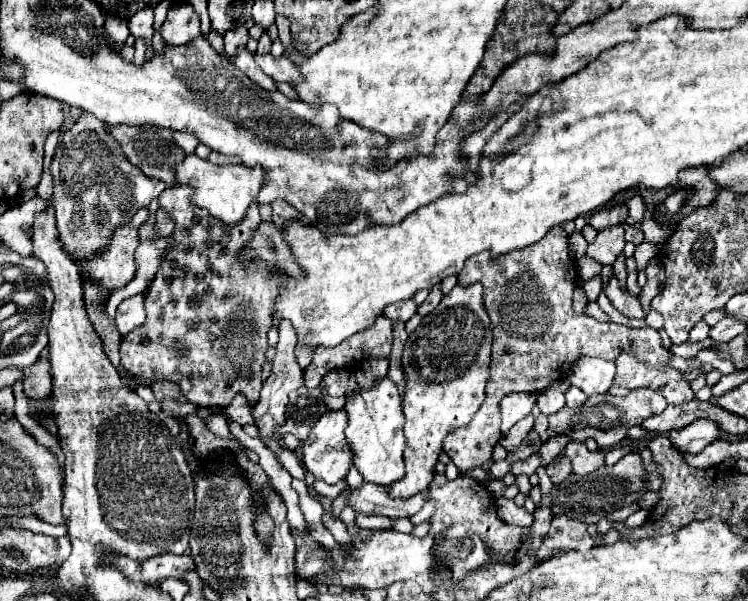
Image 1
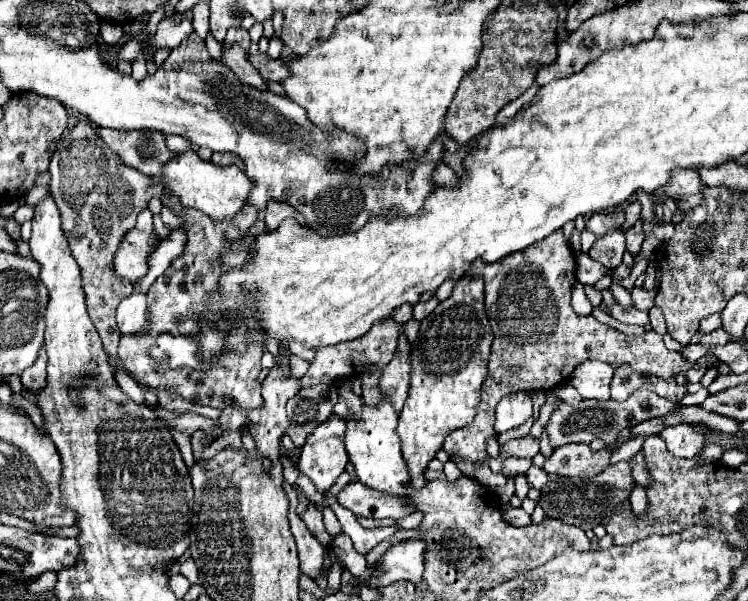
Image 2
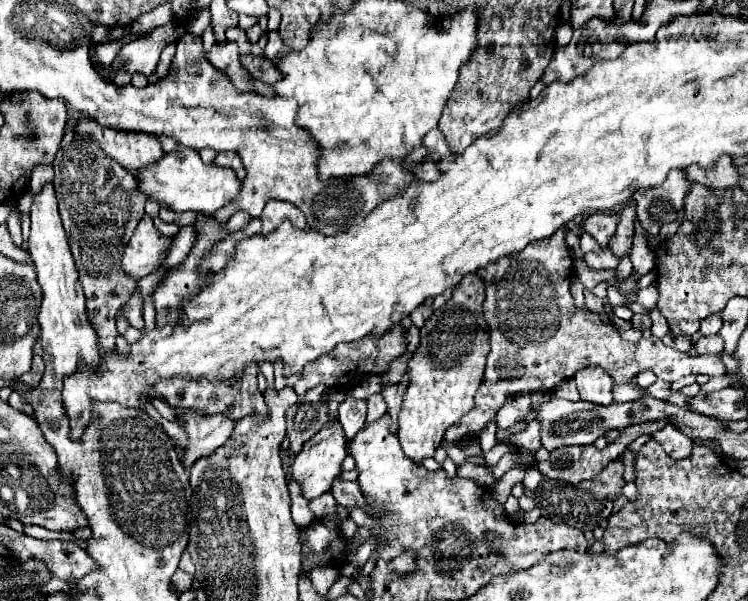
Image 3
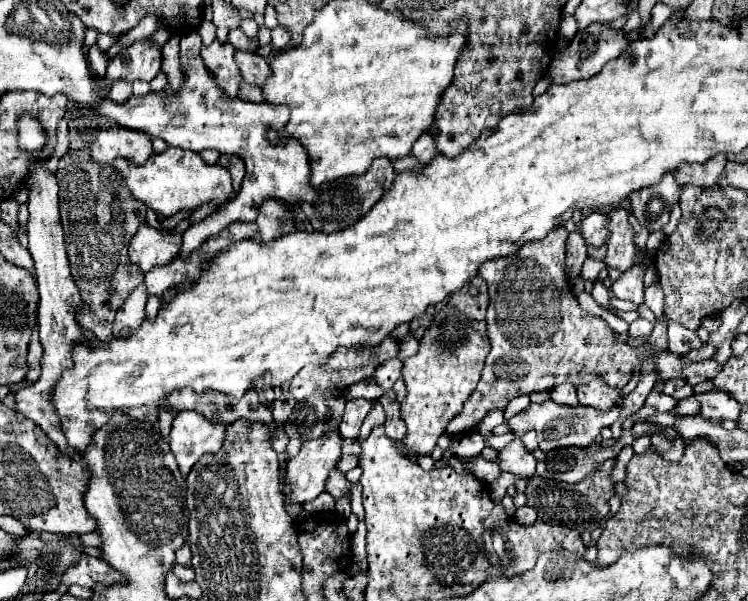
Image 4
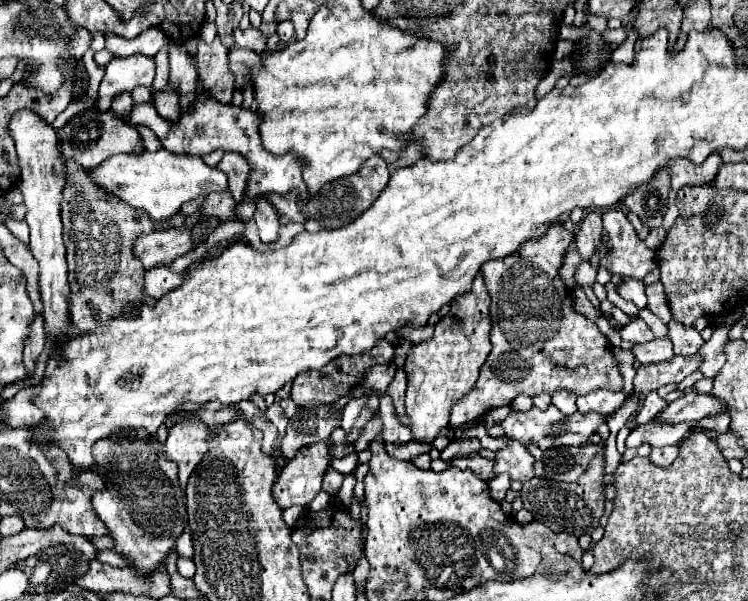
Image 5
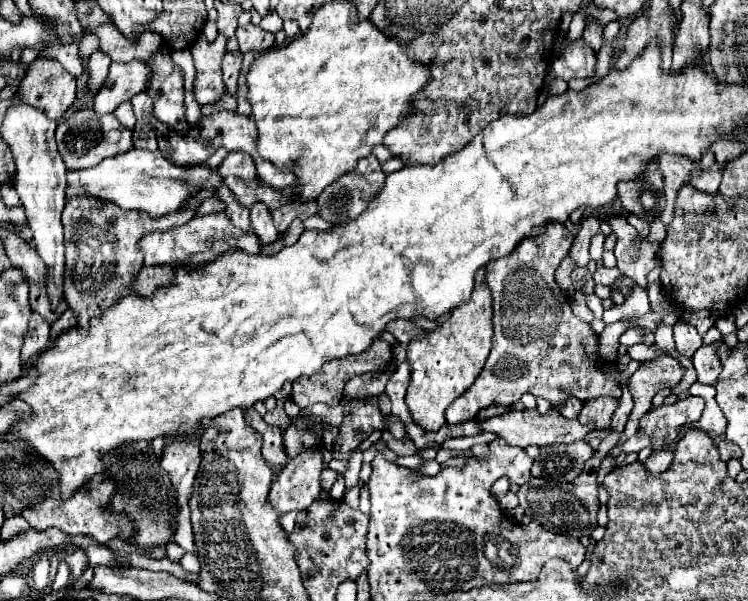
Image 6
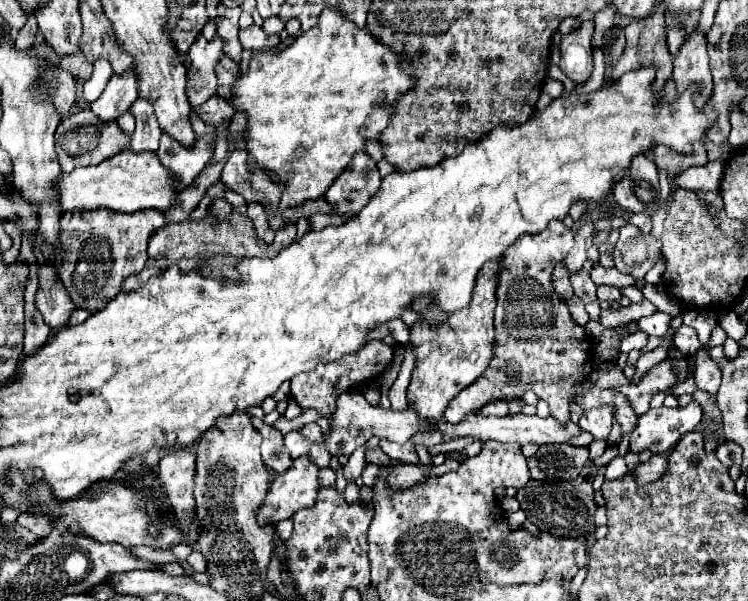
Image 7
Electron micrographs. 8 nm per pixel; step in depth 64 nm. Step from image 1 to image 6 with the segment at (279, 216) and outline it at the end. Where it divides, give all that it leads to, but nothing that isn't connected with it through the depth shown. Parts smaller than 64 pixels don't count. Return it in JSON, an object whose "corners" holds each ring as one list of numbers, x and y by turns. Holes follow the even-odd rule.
{"corners":[[256,202,252,208,250,208,250,222,252,222,252,228,254,232,260,236,262,244,272,244,276,242,278,238,278,232,272,224,272,216,268,212,268,208,262,204,262,202]]}

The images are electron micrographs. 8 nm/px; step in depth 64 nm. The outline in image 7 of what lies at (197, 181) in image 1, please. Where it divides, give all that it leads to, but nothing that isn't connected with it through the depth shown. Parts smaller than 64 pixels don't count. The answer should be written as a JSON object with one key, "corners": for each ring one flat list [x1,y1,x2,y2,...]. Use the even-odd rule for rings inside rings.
{"corners":[[120,152,104,160,102,164,74,168,74,172,56,178,58,204,62,214,74,210,98,210,98,208,122,214,132,214,146,208,166,212,178,196,174,184,176,184,174,176,168,176,168,170,162,168,160,160,156,160,156,154,152,152,140,152,140,154]]}

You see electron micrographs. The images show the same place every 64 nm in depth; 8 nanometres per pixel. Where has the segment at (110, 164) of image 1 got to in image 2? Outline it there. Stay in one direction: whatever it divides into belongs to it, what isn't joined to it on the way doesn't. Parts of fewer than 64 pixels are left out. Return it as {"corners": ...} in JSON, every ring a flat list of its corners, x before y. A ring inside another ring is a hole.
{"corners":[[90,122,76,124,72,132,58,142,50,162,50,174,50,194,58,204,72,256,82,270,88,316,102,338,110,364,118,366,116,352,120,332,114,316,116,306,120,304,120,300,132,294,134,286,132,282,122,280,114,274,114,254,124,234,134,228,136,216,146,210,148,200,160,196,160,188,152,188,146,174,136,172,134,168,124,168,124,164,116,160,112,150,102,140,98,140],[117,370,115,377,119,386,129,398,138,404,149,406,144,398,144,390,126,371]]}

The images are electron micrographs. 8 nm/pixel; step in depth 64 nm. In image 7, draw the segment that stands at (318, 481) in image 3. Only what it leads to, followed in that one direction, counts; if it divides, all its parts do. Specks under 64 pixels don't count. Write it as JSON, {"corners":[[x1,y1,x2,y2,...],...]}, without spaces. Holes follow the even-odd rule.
{"corners":[[306,456,296,458,292,468,278,474,270,484,268,494,256,512,258,524,278,524,300,508,310,508,316,502,318,488,318,466,314,466]]}

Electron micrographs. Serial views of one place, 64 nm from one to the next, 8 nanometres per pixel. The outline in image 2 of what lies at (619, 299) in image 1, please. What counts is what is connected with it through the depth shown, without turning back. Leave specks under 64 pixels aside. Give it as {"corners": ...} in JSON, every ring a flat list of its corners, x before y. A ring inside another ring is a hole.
{"corners":[[604,290,602,296,604,296,604,304,606,304,606,308,608,308,608,314,610,314,612,318,616,318,616,320,620,320,620,322,624,322,624,324,638,324,638,326,642,326,642,328,648,328,648,326,650,326,648,312,642,312,642,310,638,310,638,308,634,308,634,306,632,306,632,308,624,308,624,306,616,304,616,300,614,300,612,294,610,294,610,290]]}

